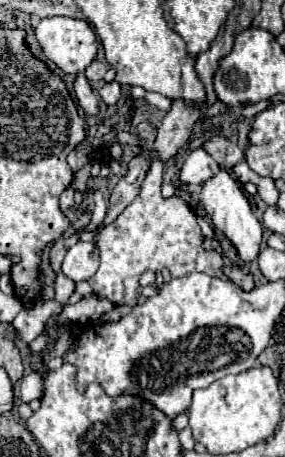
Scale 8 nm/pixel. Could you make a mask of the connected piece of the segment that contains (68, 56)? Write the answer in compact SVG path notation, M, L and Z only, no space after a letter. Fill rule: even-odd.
M49 17L41 19L35 27L35 37L41 43L41 49L49 61L53 61L59 69L65 73L77 75L87 69L87 65L97 55L97 39L91 29L91 25L83 19L71 19L71 17Z

